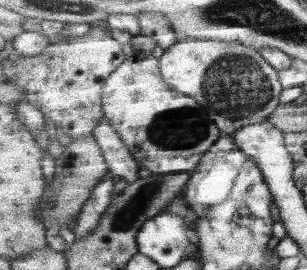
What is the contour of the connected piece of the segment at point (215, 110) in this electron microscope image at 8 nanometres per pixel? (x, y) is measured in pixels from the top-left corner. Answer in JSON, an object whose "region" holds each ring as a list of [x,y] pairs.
{"region":[[[183,39],[160,57],[162,76],[170,87],[197,99],[214,116],[223,134],[254,123],[269,121],[279,103],[284,84],[279,70],[254,48],[240,42]]]}

